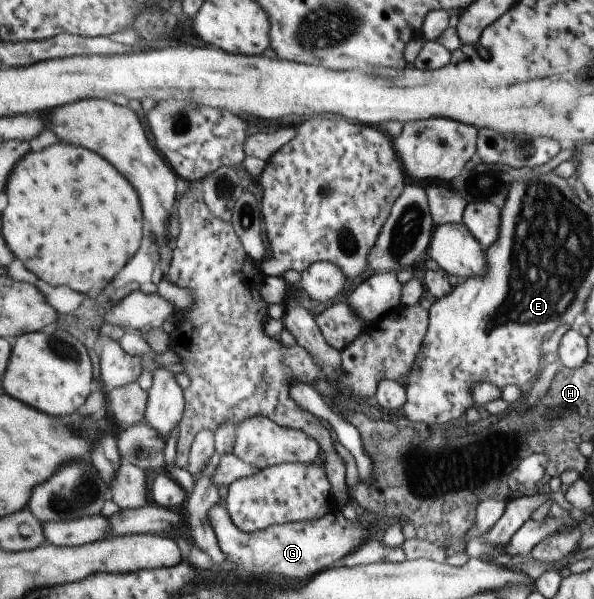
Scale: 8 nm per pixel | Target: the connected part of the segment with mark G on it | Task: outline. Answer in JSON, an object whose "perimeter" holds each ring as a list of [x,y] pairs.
{"perimeter":[[[220,502],[213,505],[206,515],[213,518],[215,537],[223,557],[230,559],[230,563],[234,563],[238,569],[250,575],[260,575],[266,571],[282,578],[297,579],[298,583],[309,580],[323,569],[336,566],[341,557],[354,551],[374,531],[361,515],[350,521],[338,511],[326,512],[308,523],[274,524],[250,533],[241,532],[232,523],[225,506]]]}

